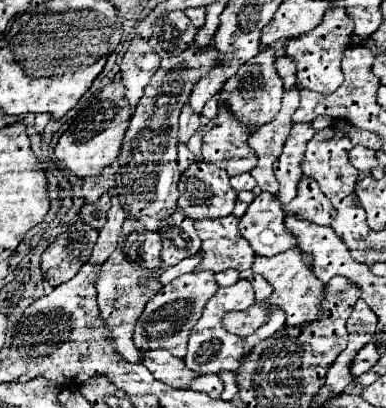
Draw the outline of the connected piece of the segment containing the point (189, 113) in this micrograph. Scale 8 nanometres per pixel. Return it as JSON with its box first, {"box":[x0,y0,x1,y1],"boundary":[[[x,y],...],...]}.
{"box":[179,104,201,142],"boundary":[[[185,104],[181,108],[181,116],[179,116],[179,140],[189,142],[189,138],[199,130],[199,126],[201,126],[199,114],[195,114],[189,104]]]}

